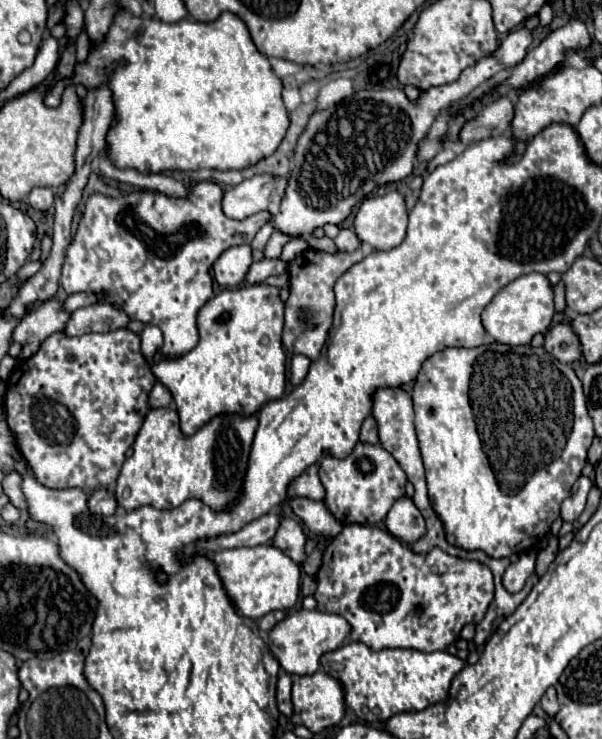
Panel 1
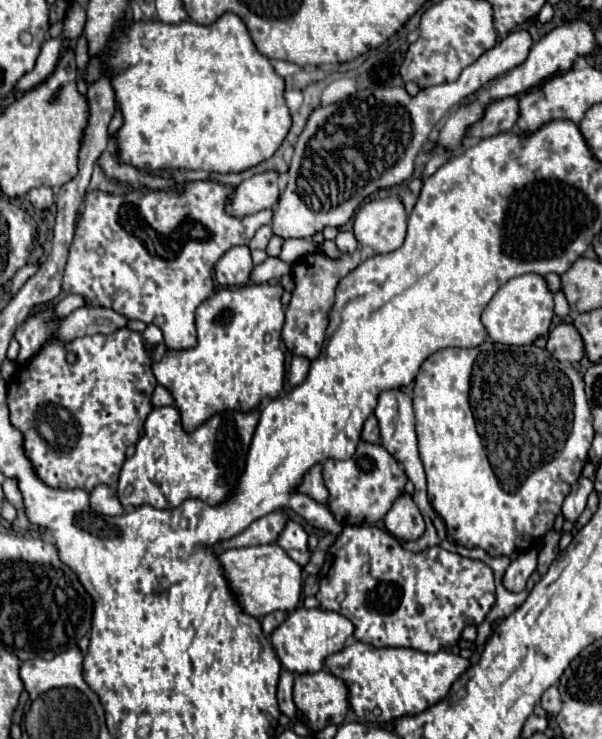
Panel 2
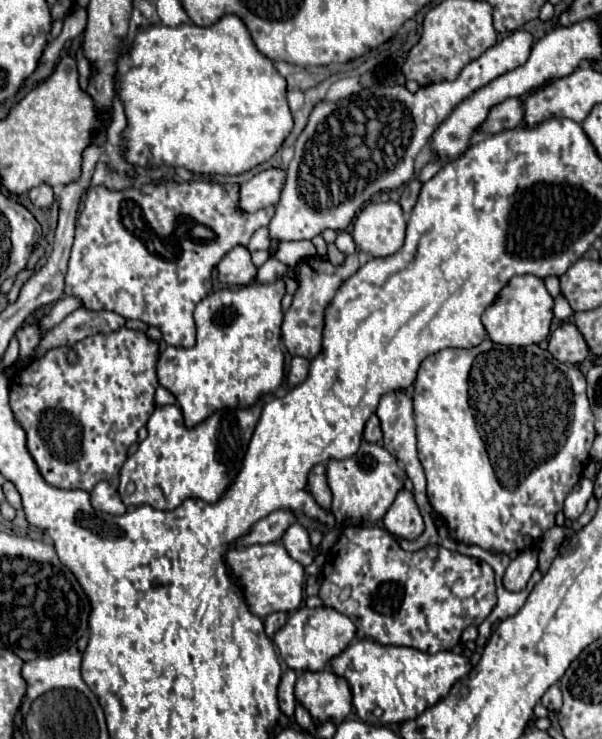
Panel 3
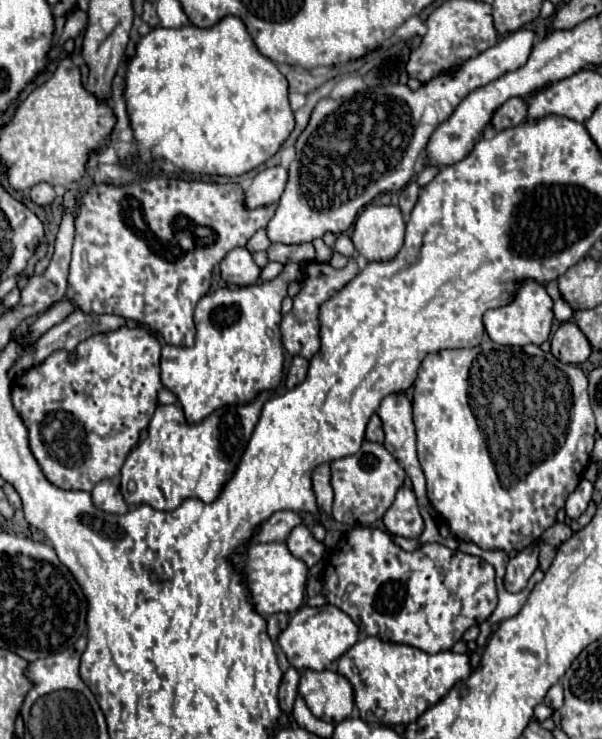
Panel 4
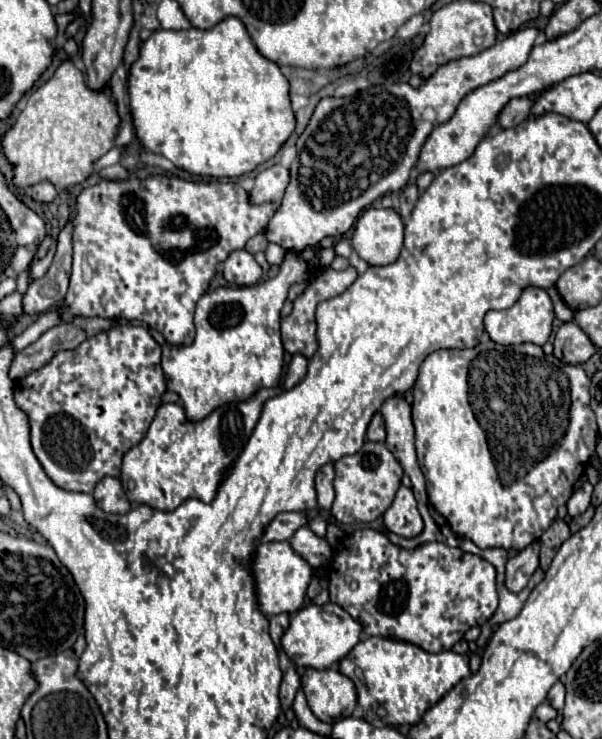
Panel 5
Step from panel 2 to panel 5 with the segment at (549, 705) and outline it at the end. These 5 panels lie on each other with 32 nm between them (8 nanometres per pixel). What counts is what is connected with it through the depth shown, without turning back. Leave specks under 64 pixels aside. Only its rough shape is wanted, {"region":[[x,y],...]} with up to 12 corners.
{"region":[[562,682],[550,688],[546,702],[560,712],[566,700]]}

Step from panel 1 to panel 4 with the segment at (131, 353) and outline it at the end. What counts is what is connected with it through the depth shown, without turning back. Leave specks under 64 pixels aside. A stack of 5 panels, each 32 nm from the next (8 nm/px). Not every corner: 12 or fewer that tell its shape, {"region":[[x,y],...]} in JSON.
{"region":[[124,326],[14,378],[46,478],[120,480],[158,340]]}

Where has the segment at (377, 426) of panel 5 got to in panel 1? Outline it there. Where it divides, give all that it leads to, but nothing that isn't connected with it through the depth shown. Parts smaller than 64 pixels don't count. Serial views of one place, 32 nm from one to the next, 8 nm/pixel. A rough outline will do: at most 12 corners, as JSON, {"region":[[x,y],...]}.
{"region":[[368,416],[360,430],[360,440],[378,444],[376,420]]}

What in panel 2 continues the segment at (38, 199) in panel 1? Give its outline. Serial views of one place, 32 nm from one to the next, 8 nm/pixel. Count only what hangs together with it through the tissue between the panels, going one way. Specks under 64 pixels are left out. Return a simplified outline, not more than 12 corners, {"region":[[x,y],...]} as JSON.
{"region":[[48,186],[28,192],[32,206],[40,210],[54,204],[54,192]]}

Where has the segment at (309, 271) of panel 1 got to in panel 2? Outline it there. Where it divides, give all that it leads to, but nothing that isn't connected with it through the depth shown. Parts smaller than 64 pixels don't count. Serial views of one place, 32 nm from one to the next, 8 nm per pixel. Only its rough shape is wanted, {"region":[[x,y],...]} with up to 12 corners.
{"region":[[360,250],[330,260],[314,252],[292,266],[296,288],[282,340],[288,352],[320,354],[336,284]]}

